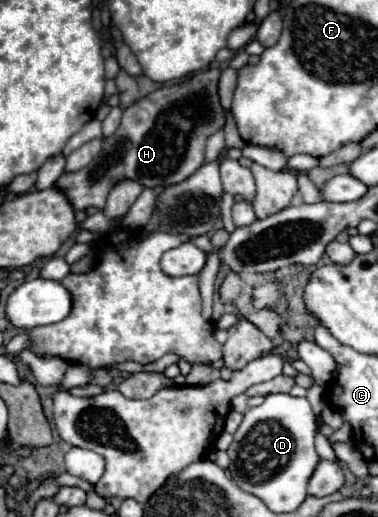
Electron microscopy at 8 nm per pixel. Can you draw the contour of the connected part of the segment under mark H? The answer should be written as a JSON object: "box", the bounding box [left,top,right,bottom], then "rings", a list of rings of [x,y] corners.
{"box":[56,67,226,209],"rings":[[[210,67],[182,83],[160,87],[130,105],[116,133],[104,139],[100,155],[80,171],[64,173],[56,181],[56,185],[66,191],[74,209],[102,209],[110,189],[124,179],[138,181],[144,187],[168,187],[190,177],[206,159],[206,139],[226,123],[218,97],[218,81],[220,69]]]}

